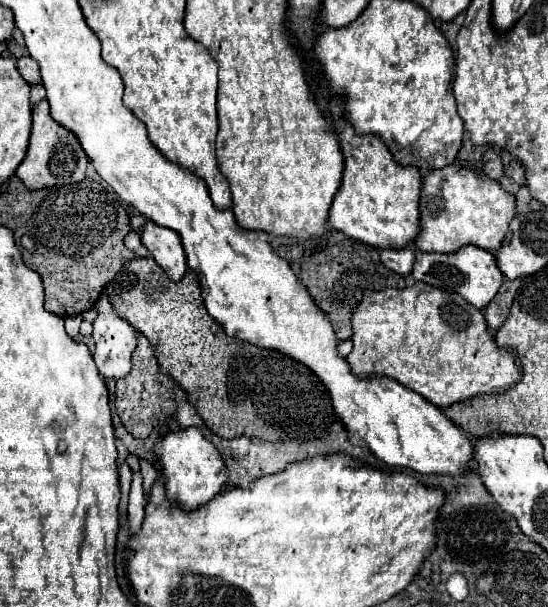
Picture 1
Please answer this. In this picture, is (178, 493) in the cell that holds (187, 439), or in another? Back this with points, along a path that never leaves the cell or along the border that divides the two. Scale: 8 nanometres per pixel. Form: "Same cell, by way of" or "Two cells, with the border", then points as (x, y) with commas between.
Same cell, by way of (175, 468), (182, 486)

